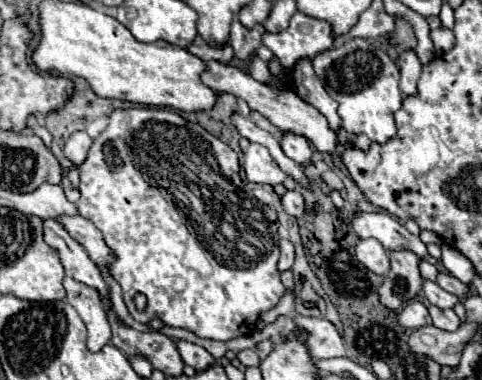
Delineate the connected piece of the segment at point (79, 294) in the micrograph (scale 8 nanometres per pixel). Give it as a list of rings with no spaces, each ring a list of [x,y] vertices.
[[[70,276],[64,278],[64,290],[66,290],[66,300],[80,314],[80,318],[88,328],[88,350],[92,352],[102,350],[102,346],[110,342],[112,332],[98,290]]]

